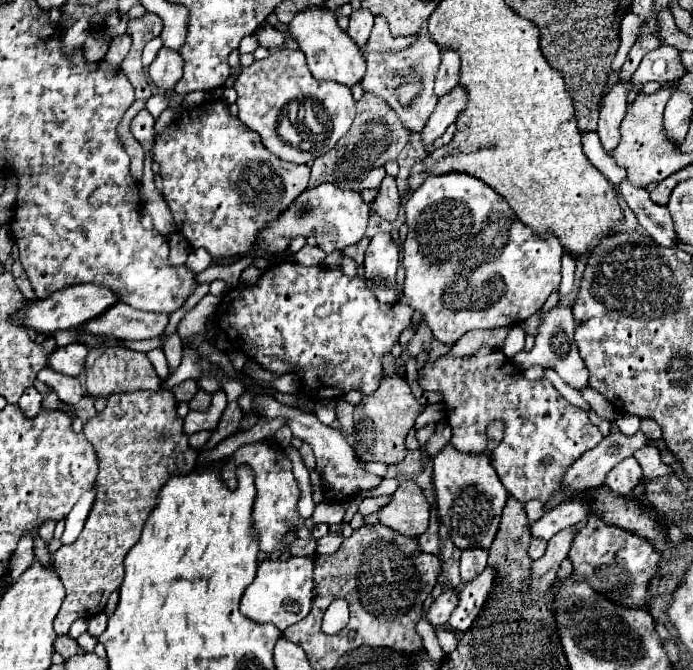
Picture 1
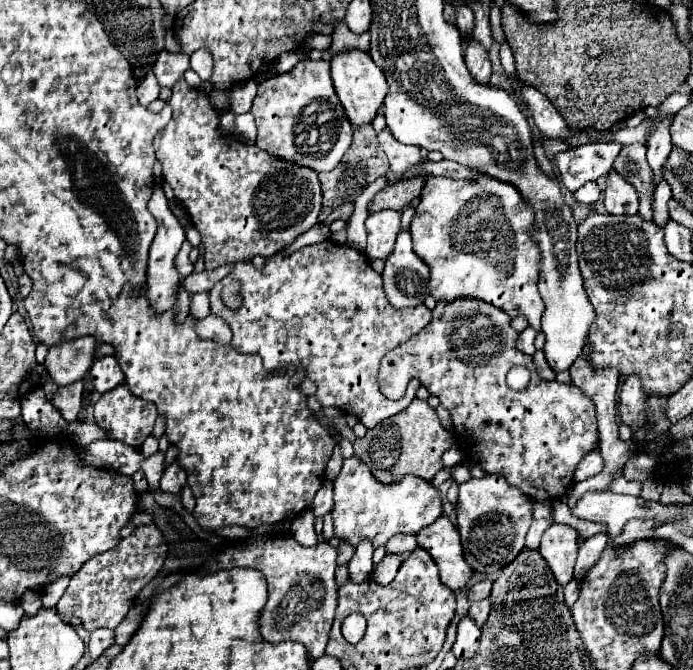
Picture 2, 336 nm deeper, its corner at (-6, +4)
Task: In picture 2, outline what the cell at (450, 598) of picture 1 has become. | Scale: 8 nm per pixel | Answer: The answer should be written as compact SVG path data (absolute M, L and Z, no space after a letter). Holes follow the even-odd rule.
M483 579L483 581L475 583L475 585L469 589L467 601L473 603L473 601L481 601L481 599L485 599L485 597L491 593L491 585L493 585L493 583L491 583L489 579Z

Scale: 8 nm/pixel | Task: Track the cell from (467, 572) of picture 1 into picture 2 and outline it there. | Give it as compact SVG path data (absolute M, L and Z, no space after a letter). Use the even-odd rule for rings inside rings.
M489 597L483 599L483 601L477 601L477 603L471 603L471 609L469 609L469 615L479 623L483 625L487 615L489 615L489 609L491 609L491 603L489 603Z

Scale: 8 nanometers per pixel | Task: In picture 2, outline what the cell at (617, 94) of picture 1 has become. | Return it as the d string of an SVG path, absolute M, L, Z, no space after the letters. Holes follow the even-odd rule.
M615 169L607 175L607 185L603 189L603 203L611 215L635 215L639 207L639 197L635 187L627 181L625 175L619 175Z

